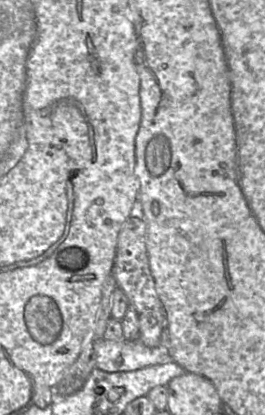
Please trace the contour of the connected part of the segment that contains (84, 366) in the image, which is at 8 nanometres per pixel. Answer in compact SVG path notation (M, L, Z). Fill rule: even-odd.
M82 346L66 376L56 387L57 396L68 396L80 390L90 373L96 368L92 346Z

